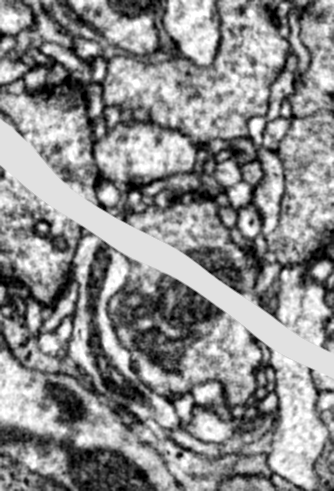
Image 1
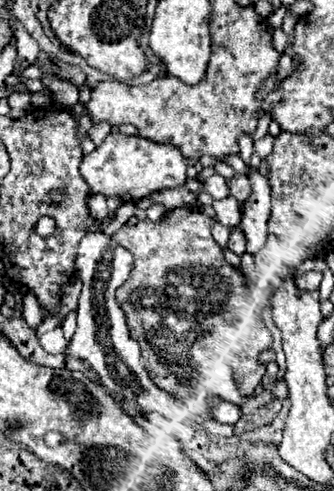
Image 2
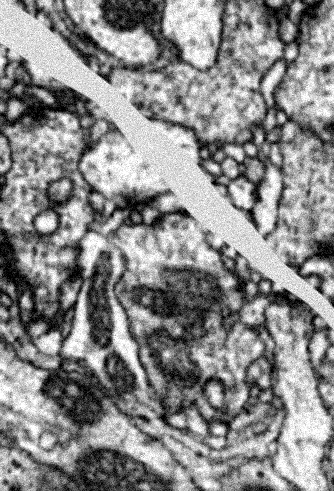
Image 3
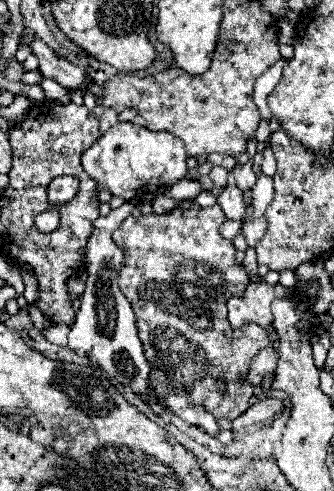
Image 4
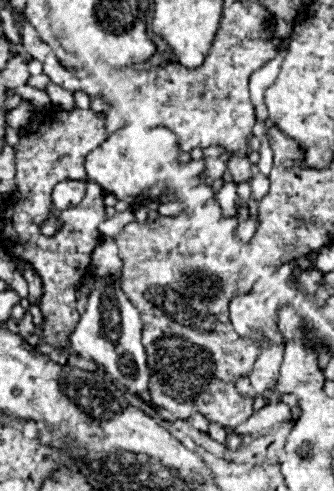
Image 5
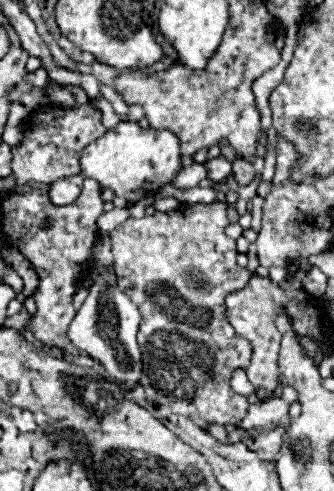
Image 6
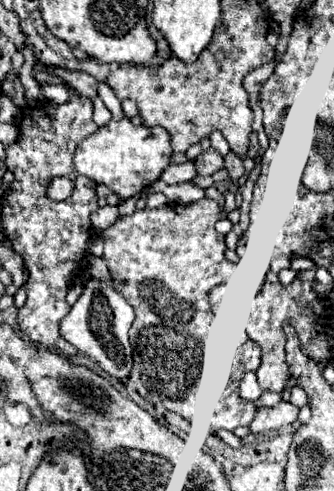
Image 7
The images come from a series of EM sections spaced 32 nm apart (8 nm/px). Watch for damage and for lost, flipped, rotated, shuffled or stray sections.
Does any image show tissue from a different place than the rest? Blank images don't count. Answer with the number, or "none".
none

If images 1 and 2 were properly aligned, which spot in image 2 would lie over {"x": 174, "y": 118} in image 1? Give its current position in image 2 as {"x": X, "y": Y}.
{"x": 163, "y": 135}

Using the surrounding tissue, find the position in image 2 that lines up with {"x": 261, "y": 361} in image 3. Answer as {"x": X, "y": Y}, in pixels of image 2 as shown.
{"x": 269, "y": 350}

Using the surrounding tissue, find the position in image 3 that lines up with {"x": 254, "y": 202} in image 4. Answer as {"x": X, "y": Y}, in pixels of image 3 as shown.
{"x": 263, "y": 193}

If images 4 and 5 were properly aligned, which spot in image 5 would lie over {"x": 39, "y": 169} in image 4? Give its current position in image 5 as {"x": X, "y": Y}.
{"x": 43, "y": 173}

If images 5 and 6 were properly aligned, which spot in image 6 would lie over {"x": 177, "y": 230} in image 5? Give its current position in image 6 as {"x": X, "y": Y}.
{"x": 173, "y": 226}

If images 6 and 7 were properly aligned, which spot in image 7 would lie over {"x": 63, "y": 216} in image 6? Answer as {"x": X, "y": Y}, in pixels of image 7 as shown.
{"x": 57, "y": 213}

